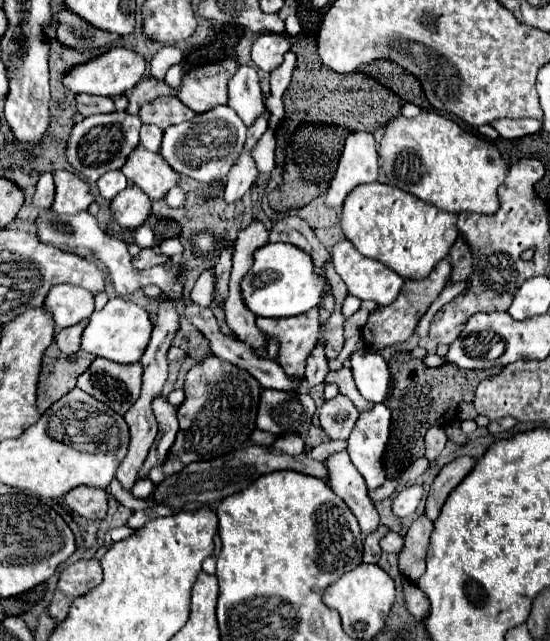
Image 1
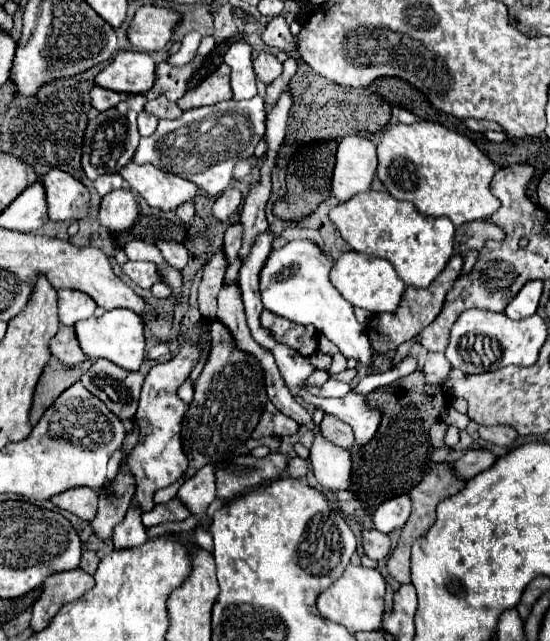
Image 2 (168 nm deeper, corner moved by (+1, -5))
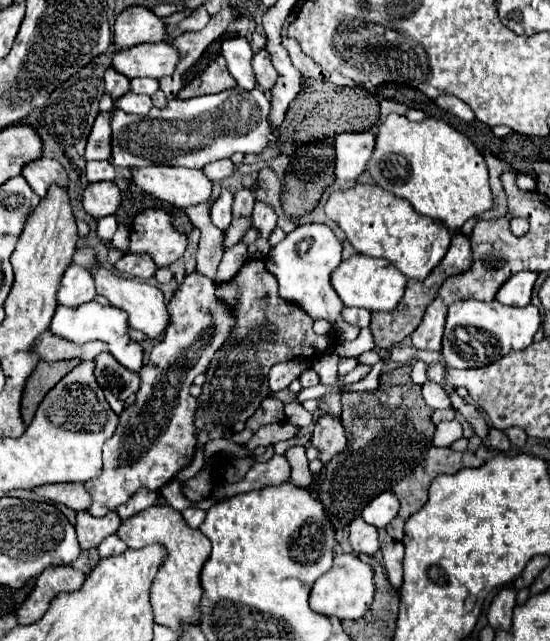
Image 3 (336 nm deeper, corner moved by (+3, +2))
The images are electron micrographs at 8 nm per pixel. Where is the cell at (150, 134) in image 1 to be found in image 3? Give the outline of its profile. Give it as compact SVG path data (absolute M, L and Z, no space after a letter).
M125 94L117 100L117 106L129 114L139 114L139 116L145 116L153 104L151 104L151 98L149 96L141 96L141 94Z

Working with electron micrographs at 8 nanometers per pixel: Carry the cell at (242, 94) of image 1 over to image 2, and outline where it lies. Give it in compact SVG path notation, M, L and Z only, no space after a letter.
M241 39L235 41L225 53L225 63L231 67L231 89L233 99L251 99L257 95L257 79L251 67L251 45Z

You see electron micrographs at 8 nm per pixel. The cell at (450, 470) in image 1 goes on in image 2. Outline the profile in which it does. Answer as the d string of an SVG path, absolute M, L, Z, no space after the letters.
M473 449L473 451L467 451L461 459L457 459L453 463L453 469L455 469L455 475L463 479L471 479L473 475L489 469L495 461L497 461L495 453L487 449Z

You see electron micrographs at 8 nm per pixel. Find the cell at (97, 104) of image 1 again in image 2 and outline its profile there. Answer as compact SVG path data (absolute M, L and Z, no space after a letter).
M93 87L93 93L91 93L91 103L97 111L107 111L125 99L127 99L127 93L117 93L105 87Z

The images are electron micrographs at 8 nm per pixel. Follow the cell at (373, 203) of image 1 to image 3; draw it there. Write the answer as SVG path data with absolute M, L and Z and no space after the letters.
M355 184L349 190L331 192L325 214L345 232L357 252L385 258L413 280L425 280L445 256L451 242L451 230L443 222L415 212L407 200L389 194L377 184Z

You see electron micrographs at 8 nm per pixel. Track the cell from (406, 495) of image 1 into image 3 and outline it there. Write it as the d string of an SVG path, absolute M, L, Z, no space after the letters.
M393 492L379 494L371 504L363 508L363 520L375 528L385 528L399 514L399 500Z

